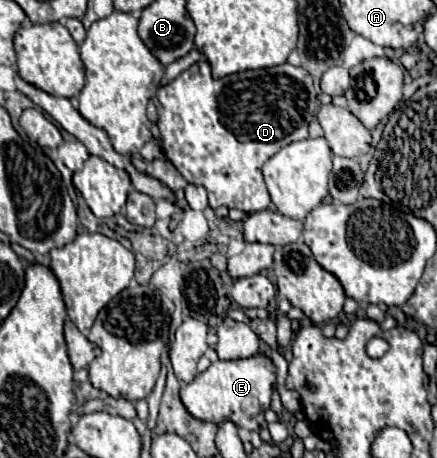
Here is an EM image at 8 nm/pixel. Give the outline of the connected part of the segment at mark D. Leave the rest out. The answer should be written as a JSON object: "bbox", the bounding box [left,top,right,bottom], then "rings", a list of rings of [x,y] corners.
{"bbox":[154,59,318,213],"rings":[[[200,59],[174,81],[160,87],[154,95],[154,105],[158,109],[158,127],[164,155],[188,183],[202,185],[208,191],[210,207],[218,209],[220,205],[226,205],[228,209],[236,207],[246,213],[256,213],[268,209],[272,203],[262,179],[262,165],[282,147],[308,137],[308,125],[318,107],[318,99],[312,77],[302,67],[282,63],[268,69],[234,73],[214,81],[208,61]]]}

